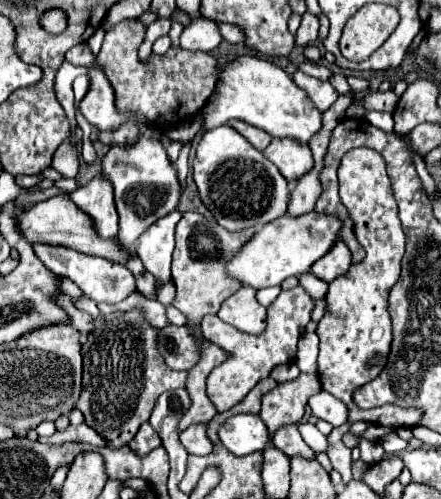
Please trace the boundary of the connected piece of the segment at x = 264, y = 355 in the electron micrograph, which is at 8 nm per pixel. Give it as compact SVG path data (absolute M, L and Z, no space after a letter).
M295 286L291 290L281 292L269 306L267 306L267 328L259 336L249 336L239 332L237 328L225 324L217 316L207 314L201 320L201 330L207 336L209 342L217 344L225 352L229 352L229 358L215 366L207 378L207 394L211 402L215 404L217 412L225 412L237 402L245 398L245 394L263 378L269 376L269 372L279 366L295 360L297 344L301 336L300 328L311 320L313 312L313 300L307 296L307 292L301 286Z

